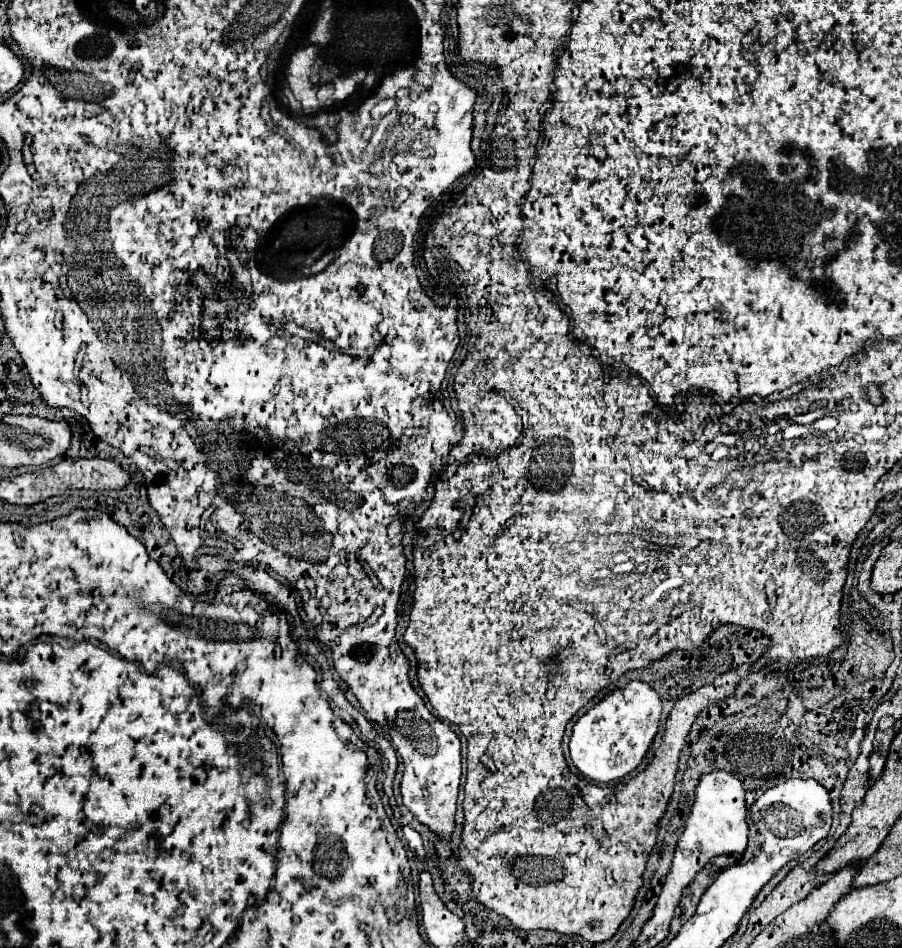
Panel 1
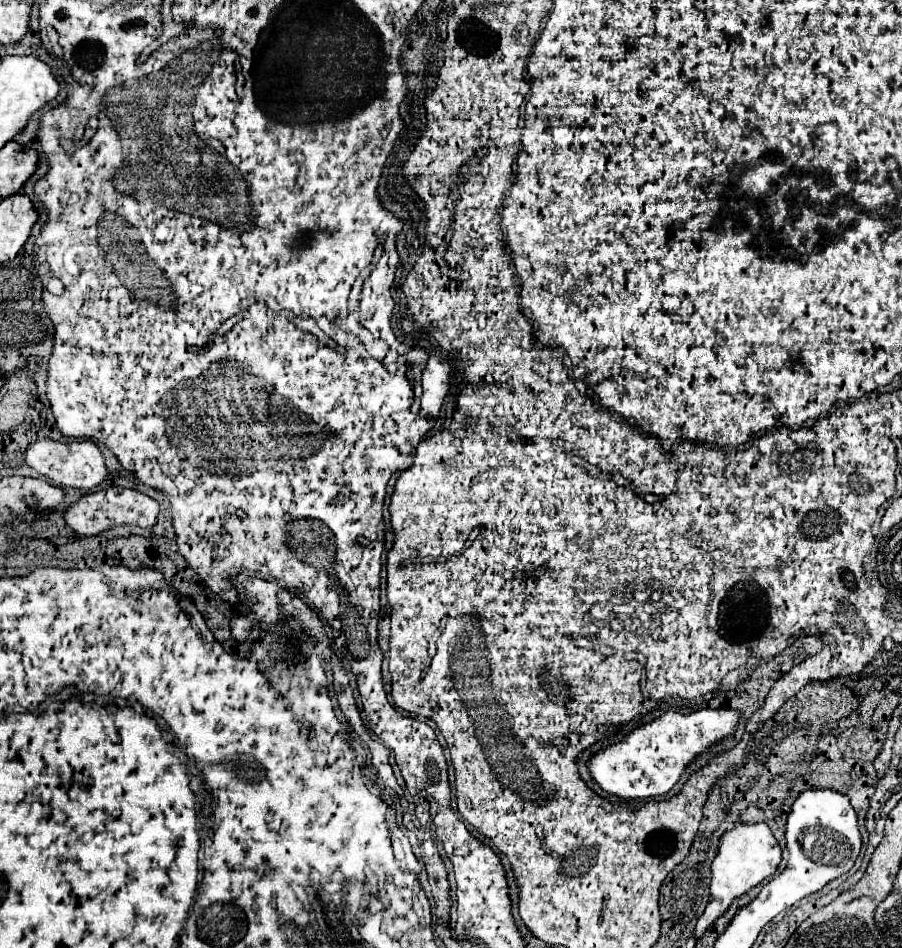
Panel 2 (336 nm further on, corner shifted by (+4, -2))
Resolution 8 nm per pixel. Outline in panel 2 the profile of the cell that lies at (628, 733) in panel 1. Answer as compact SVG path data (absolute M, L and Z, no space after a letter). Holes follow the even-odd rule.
M702 708L692 714L680 714L674 710L664 712L654 722L636 728L620 744L592 756L588 770L602 790L624 800L644 800L668 794L698 756L702 756L716 742L736 734L740 718L742 712L734 708Z

